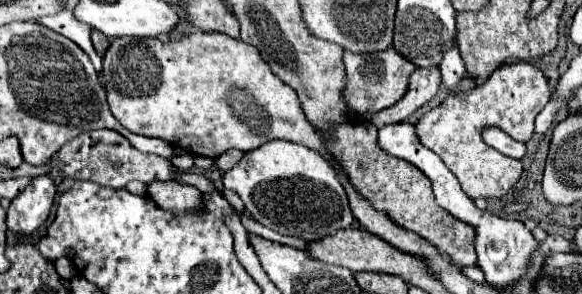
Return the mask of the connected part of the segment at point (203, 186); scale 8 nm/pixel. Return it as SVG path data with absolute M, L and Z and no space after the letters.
M176 168L175 171L177 171L177 178L179 179L178 182L183 185L197 187L197 189L199 189L202 193L211 193L216 190L212 182L202 175L195 173L181 173Z

